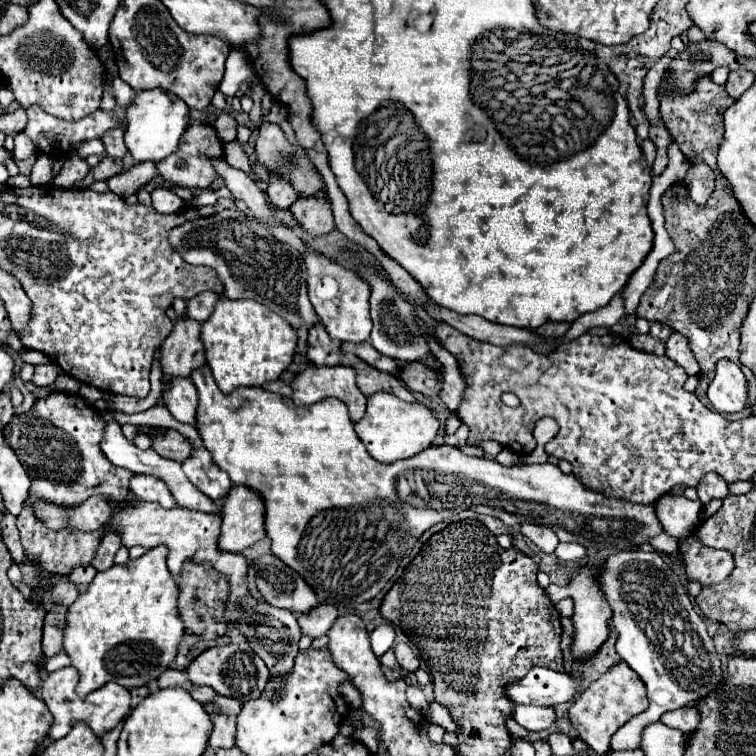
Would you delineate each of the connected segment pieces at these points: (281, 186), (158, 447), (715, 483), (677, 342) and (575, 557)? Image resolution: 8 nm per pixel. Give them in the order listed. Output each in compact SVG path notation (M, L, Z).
M270 175L266 195L268 195L270 205L274 205L276 209L290 209L292 203L298 199L298 195L290 187L290 183L286 183L282 177L276 177L276 175Z
M166 429L162 435L152 435L152 449L158 451L158 455L166 455L166 459L174 459L178 463L186 461L192 455L192 443L178 431Z
M706 473L704 479L698 483L696 491L698 491L698 499L706 505L714 497L724 499L728 495L728 485L716 473Z
M676 331L670 335L670 339L666 341L666 357L676 361L680 367L684 367L684 371L688 375L698 375L700 367L688 347L688 339L684 335L678 335Z
M558 543L554 555L560 561L582 561L586 557L586 549L578 543Z

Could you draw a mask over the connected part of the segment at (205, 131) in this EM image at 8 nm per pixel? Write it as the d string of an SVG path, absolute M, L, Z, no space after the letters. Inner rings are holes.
M192 123L182 135L178 151L174 151L170 157L162 159L156 167L158 167L158 173L164 177L164 181L168 181L172 185L210 189L212 183L218 179L218 175L214 175L214 167L210 167L210 155L222 155L222 145L218 141L214 127L204 125L204 123Z

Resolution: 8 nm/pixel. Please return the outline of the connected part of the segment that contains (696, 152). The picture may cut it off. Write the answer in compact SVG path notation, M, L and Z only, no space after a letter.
M710 77L696 83L696 91L690 95L658 95L660 97L660 115L664 119L664 125L668 133L678 143L680 151L690 163L708 163L714 165L714 153L718 149L718 143L722 141L724 121L722 113L734 103L726 89L722 85L716 85Z

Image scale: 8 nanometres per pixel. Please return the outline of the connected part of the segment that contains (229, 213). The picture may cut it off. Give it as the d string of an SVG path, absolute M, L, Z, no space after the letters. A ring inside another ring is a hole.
M232 207L180 225L178 229L170 231L170 243L188 263L216 269L226 287L228 299L254 299L276 311L294 327L298 335L296 353L306 353L308 331L320 323L320 319L308 301L306 265L304 261L300 263L300 253L294 247L280 243L264 223Z

